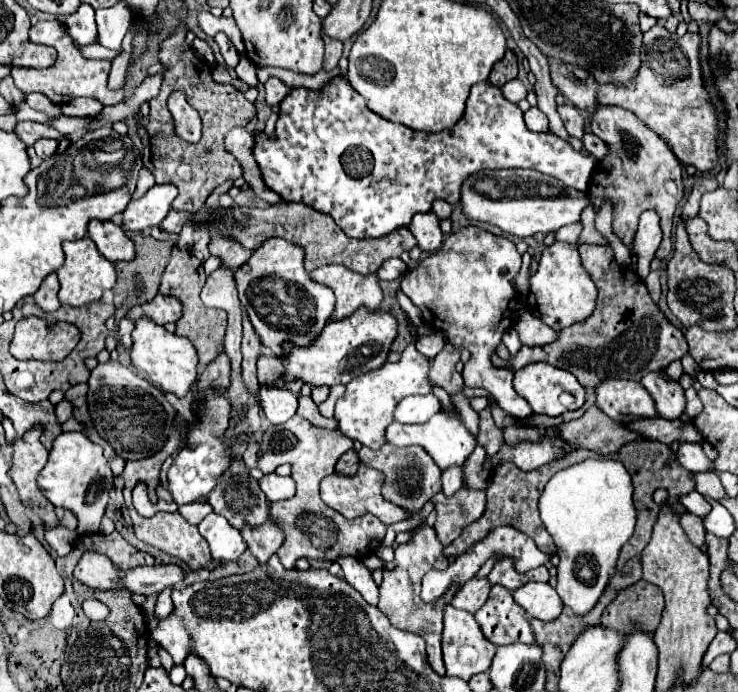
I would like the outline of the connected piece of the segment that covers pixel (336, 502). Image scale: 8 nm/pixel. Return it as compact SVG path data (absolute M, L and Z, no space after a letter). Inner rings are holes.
M360 464L358 472L354 476L346 476L346 474L340 474L340 472L334 472L332 476L326 476L322 480L322 484L320 484L320 494L322 494L322 500L330 508L338 510L346 518L356 518L356 516L362 516L362 514L370 512L370 514L378 516L386 526L394 524L394 522L400 522L400 520L406 520L408 514L400 506L396 506L396 504L392 504L392 502L382 498L382 494L380 494L382 482L384 482L384 474L382 472Z

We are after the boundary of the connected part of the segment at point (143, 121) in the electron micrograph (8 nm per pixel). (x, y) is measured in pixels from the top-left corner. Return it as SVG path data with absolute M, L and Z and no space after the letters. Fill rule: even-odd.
M180 26L162 44L160 62L166 64L168 70L164 72L164 82L162 82L160 94L150 100L150 114L138 118L136 130L138 130L138 136L142 138L142 144L144 144L144 166L154 174L156 184L174 184L178 188L174 208L184 210L188 214L194 214L204 206L212 188L216 188L228 180L238 180L242 176L240 164L224 148L224 134L236 126L246 126L250 122L250 118L256 114L256 108L234 86L216 84L212 80L212 66L208 66L208 70L206 70L206 62L196 58L194 52L190 54L192 48L186 44L184 36L186 36L186 28ZM174 90L182 90L186 94L188 104L194 110L198 110L198 114L202 118L204 130L202 130L202 138L198 144L184 142L174 132L172 116L166 106L166 100ZM182 166L186 166L188 176L182 176L178 172Z

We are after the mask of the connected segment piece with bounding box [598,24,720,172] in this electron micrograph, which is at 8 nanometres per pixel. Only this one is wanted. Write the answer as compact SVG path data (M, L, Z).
M656 24L644 32L642 66L628 88L616 84L598 86L598 102L602 106L622 106L634 112L650 130L654 130L684 164L694 164L700 172L708 172L718 162L718 110L704 88L700 66L700 34L684 36L668 32Z

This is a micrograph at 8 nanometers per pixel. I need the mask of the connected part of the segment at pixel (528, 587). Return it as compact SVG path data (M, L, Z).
M528 582L512 592L514 600L536 620L550 622L560 616L564 604L556 590L550 584L542 582Z

